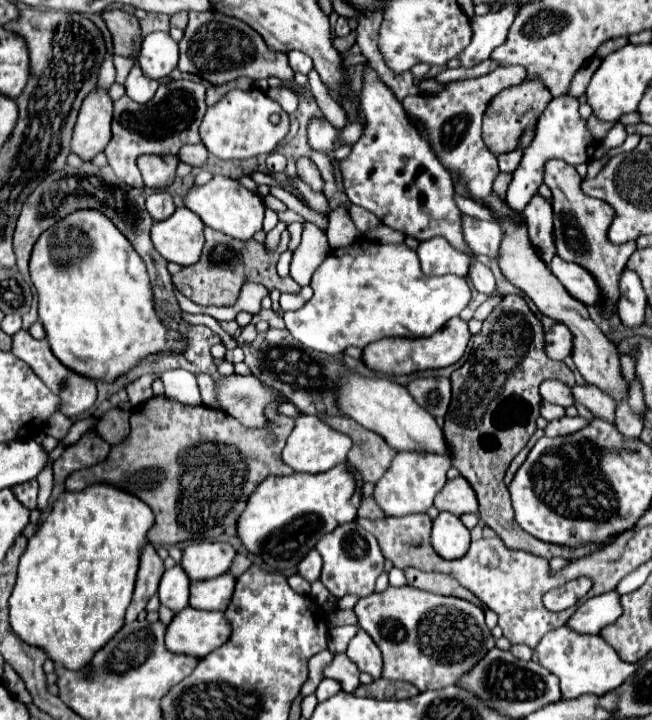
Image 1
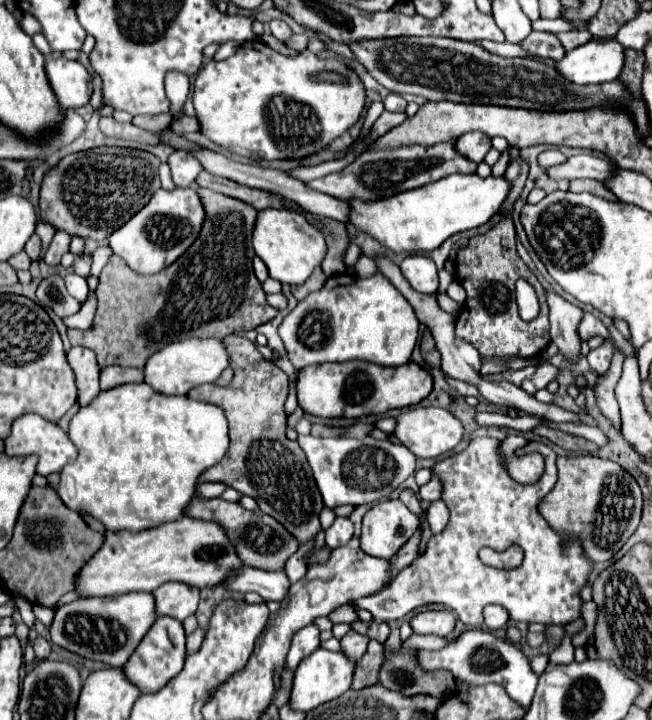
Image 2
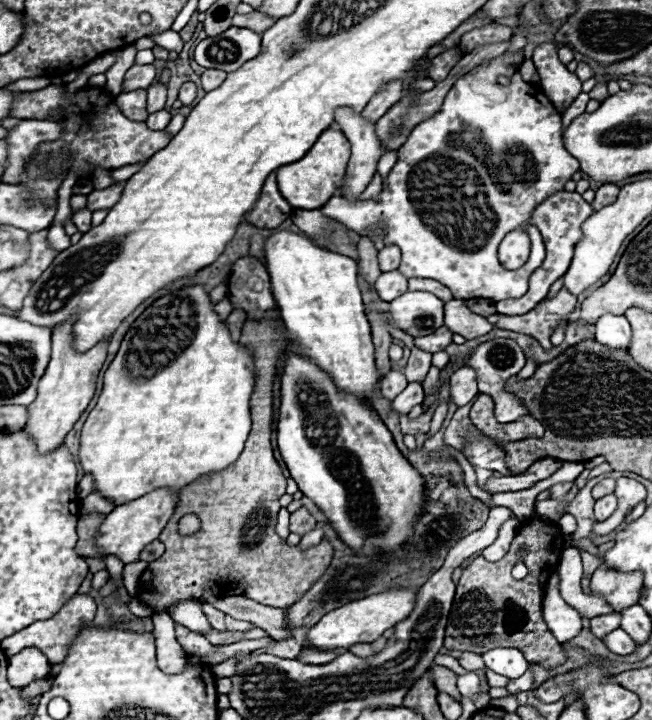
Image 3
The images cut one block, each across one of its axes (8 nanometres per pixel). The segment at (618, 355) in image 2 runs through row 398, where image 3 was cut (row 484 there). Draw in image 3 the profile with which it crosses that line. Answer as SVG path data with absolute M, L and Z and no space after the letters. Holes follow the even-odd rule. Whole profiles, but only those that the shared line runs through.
M605 478L592 488L592 496L598 500L600 496L608 496L612 494L616 488L616 480L614 478Z

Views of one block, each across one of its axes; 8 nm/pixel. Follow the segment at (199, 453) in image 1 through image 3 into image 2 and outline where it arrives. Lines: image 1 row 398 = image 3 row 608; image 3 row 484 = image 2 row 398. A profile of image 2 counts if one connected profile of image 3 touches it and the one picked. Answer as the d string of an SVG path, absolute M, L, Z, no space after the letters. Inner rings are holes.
M230 334L222 342L230 356L230 368L234 370L230 386L220 388L216 384L202 384L186 394L192 400L222 408L230 428L230 450L216 466L208 468L198 482L222 482L240 494L252 496L264 514L276 518L300 540L300 544L304 544L320 532L318 514L324 504L304 450L284 434L288 376L274 362L264 360L256 344L248 338Z

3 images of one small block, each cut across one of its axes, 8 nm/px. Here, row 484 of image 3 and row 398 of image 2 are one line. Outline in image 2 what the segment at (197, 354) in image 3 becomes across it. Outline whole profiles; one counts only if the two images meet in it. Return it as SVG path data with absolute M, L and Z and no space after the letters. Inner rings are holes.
M124 384L108 392L100 392L88 406L80 408L70 422L68 438L78 448L78 458L60 472L58 496L78 514L90 514L100 520L106 530L140 532L158 524L178 520L188 508L198 476L218 464L228 450L228 420L224 412L212 404L194 402L186 396L160 396L148 384Z

